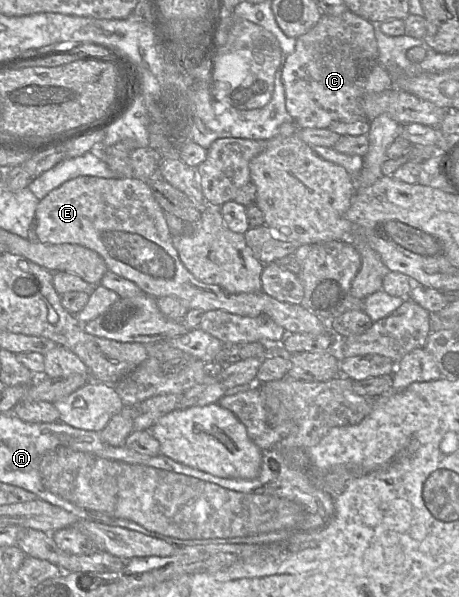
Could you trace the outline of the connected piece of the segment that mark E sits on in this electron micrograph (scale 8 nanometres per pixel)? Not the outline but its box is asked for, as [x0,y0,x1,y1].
[35,176,329,334]

